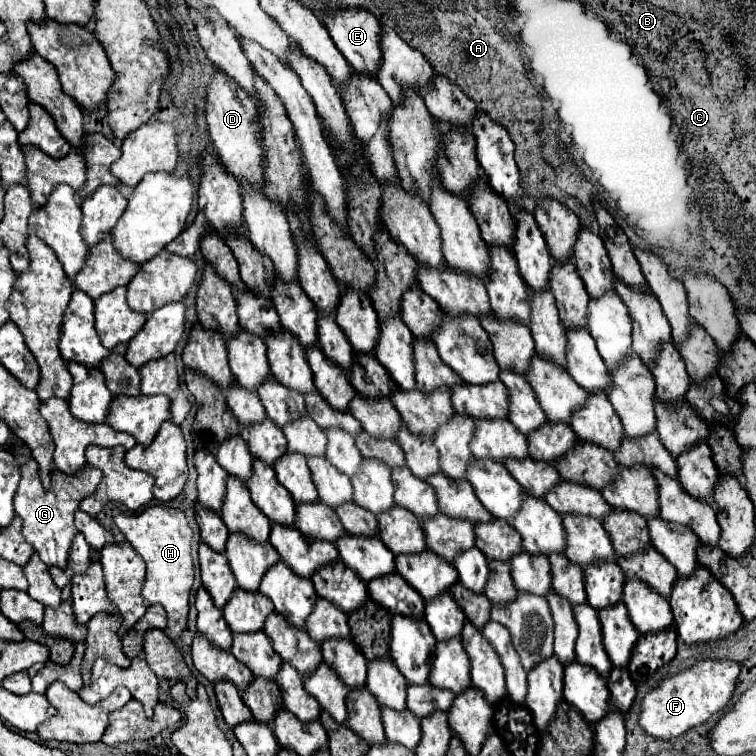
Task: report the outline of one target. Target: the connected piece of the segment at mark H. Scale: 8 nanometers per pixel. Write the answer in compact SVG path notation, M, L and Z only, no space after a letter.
M153 505L141 513L127 515L121 509L113 509L115 525L121 529L125 539L147 563L147 575L141 595L147 603L159 603L167 611L167 633L177 639L187 623L189 613L189 591L193 585L193 561L191 561L191 527L187 525L185 513L175 507Z

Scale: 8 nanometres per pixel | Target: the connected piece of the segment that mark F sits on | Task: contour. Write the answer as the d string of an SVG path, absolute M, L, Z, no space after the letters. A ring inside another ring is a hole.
M703 659L693 667L663 679L641 701L639 725L657 739L673 739L691 727L703 725L711 715L721 711L733 695L741 663L729 659Z

